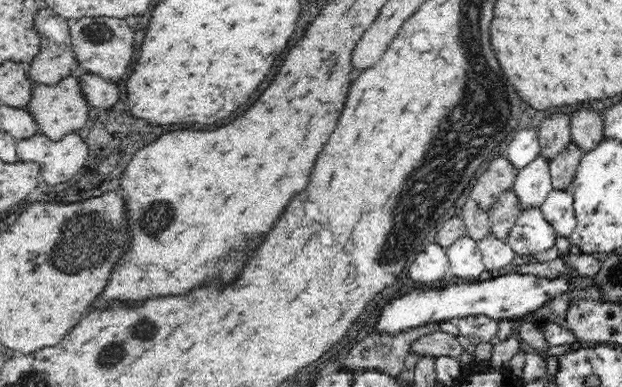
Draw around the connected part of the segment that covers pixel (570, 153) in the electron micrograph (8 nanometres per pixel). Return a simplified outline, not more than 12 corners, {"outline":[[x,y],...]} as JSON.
{"outline":[[571,142],[550,160],[554,189],[570,186],[583,155]]}

